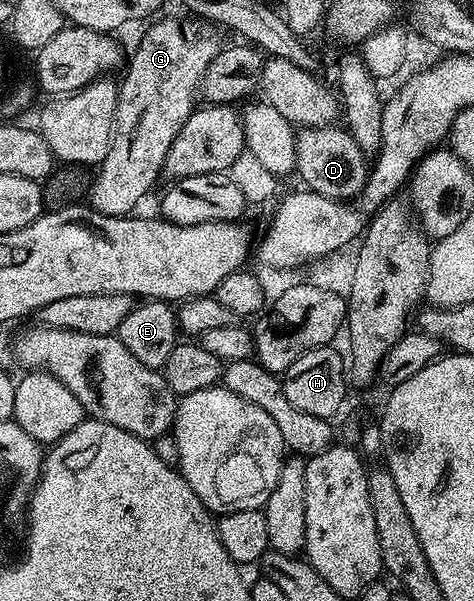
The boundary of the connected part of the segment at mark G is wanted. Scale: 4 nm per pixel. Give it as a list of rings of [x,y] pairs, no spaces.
[[[160,17],[158,20],[155,20],[160,20],[160,22],[152,21],[150,23],[152,26],[144,32],[143,39],[141,39],[140,42],[135,46],[135,51],[133,51],[132,54],[130,51],[129,61],[126,63],[125,69],[122,71],[122,74],[124,73],[123,83],[120,81],[117,86],[119,99],[115,105],[115,129],[111,136],[111,147],[105,156],[105,160],[98,165],[97,173],[99,173],[99,175],[97,173],[94,175],[91,189],[89,191],[89,205],[91,209],[101,212],[102,214],[117,216],[118,218],[130,215],[132,211],[134,211],[131,209],[133,209],[134,206],[137,205],[138,202],[150,192],[151,185],[153,185],[158,178],[161,178],[161,175],[163,174],[163,165],[165,164],[165,156],[169,152],[169,148],[173,144],[173,140],[177,140],[177,132],[181,132],[181,128],[185,124],[185,120],[189,120],[192,110],[196,109],[197,95],[200,93],[203,85],[205,68],[213,60],[213,56],[217,56],[219,54],[221,49],[221,43],[219,43],[220,31],[216,29],[212,23],[204,22],[202,20],[190,20],[191,22],[182,22],[182,20],[179,18],[162,18],[163,17]]]

